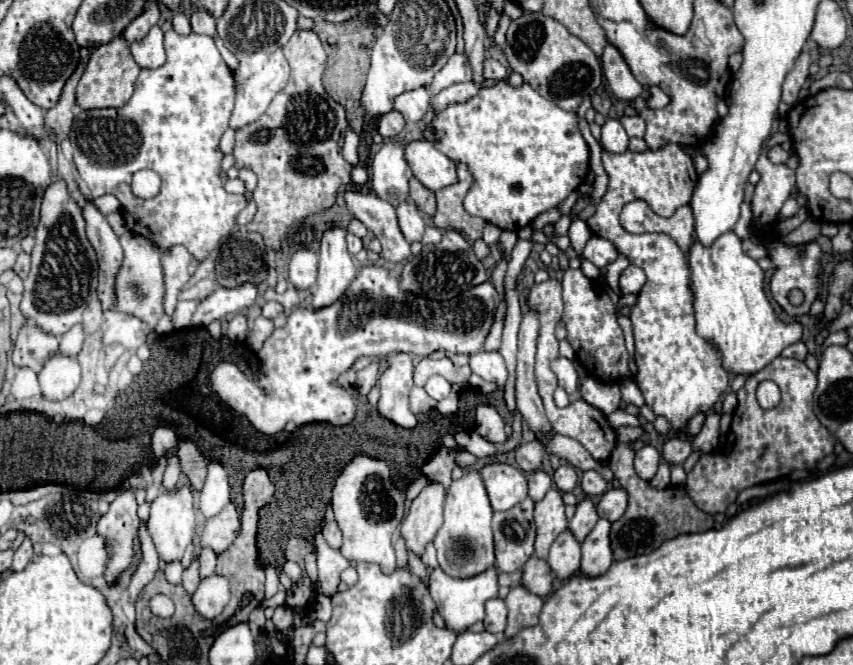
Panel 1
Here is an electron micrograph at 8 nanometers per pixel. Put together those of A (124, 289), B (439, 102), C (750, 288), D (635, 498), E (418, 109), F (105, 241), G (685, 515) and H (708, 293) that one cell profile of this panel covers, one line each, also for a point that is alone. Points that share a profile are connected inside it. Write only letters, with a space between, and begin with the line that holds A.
A
B
C H
D G
E
F

